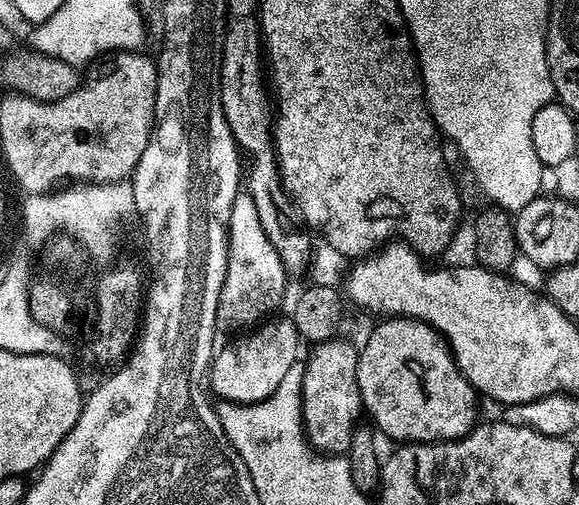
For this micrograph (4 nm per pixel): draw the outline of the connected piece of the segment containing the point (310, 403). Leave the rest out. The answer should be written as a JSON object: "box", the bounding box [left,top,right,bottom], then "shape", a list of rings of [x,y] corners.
{"box":[301,342,362,456],"shape":[[[319,342],[303,362],[301,420],[305,437],[314,451],[326,456],[341,456],[348,451],[352,434],[362,417],[361,393],[357,383],[358,347],[349,342]]]}

